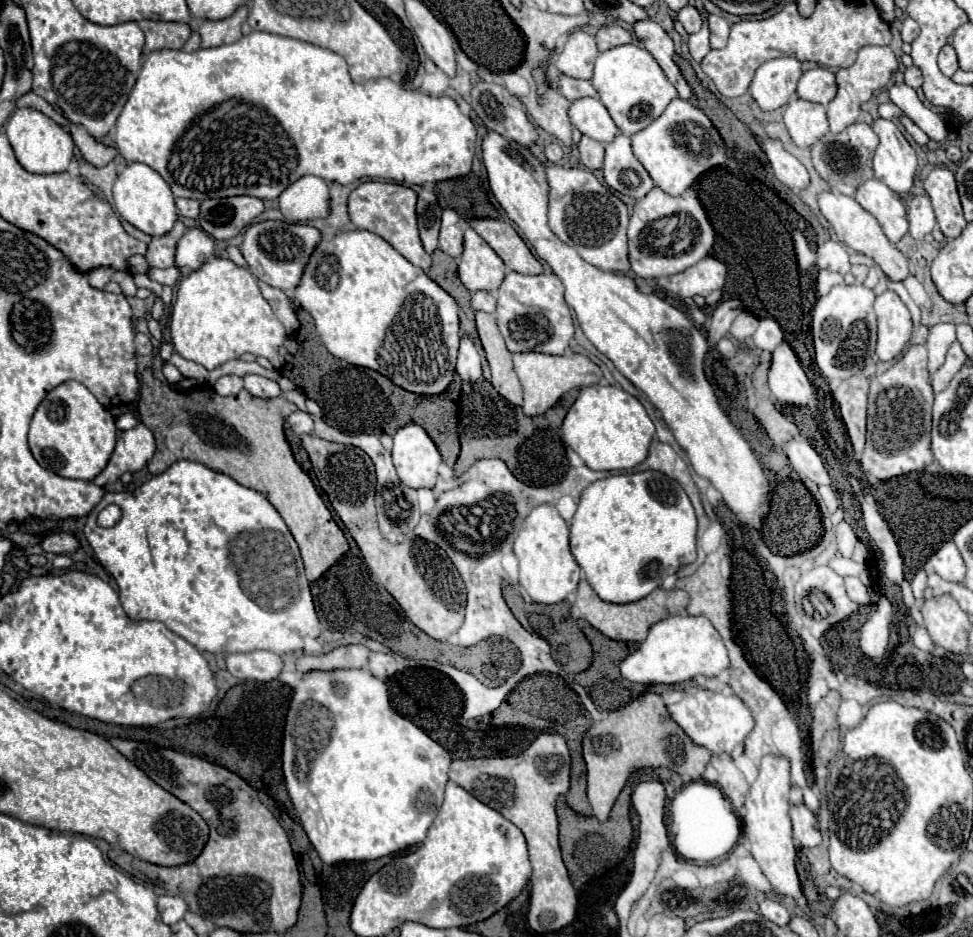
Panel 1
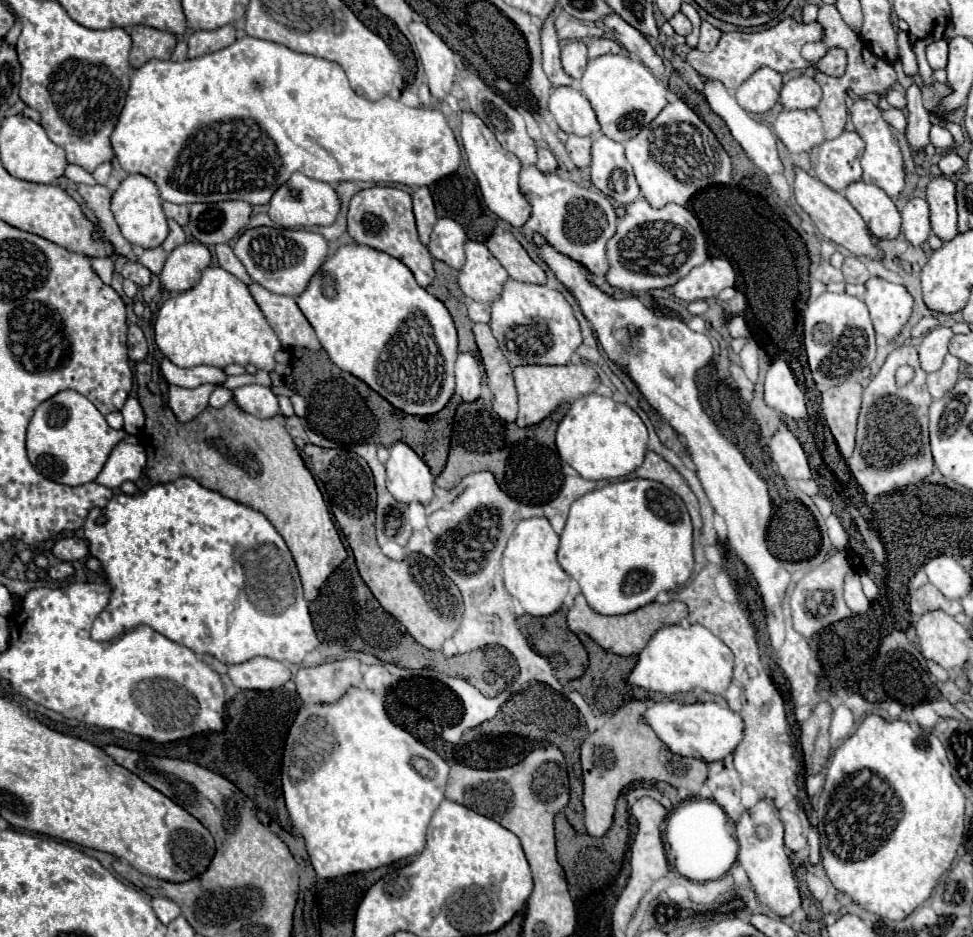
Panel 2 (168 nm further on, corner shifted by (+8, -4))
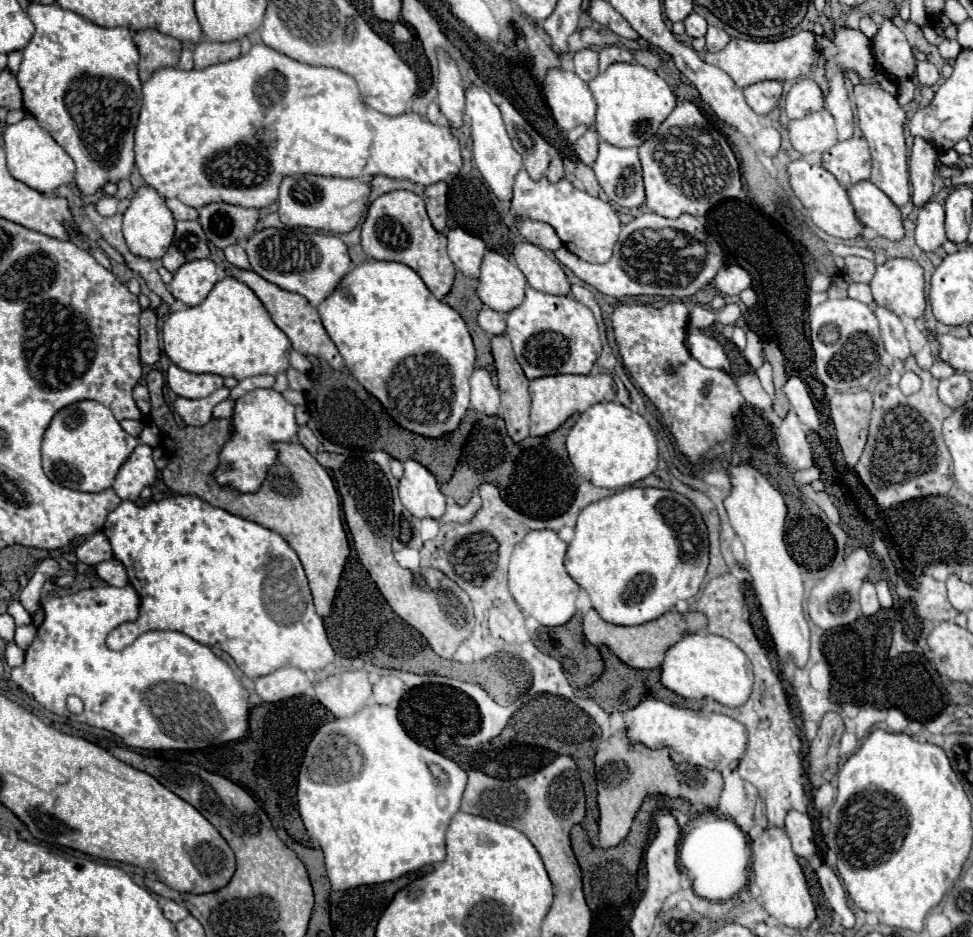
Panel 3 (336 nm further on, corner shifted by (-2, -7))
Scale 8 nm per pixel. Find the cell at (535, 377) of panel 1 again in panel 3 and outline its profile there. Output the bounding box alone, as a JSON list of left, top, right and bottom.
[530,374,614,436]

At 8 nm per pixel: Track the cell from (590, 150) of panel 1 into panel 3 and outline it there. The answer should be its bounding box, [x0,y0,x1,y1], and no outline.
[574,128,600,166]

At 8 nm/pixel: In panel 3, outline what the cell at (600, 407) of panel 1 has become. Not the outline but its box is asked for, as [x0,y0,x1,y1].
[568,402,658,488]

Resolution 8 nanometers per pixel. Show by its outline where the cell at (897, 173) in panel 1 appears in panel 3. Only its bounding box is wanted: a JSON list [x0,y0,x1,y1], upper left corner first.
[854,82,910,208]

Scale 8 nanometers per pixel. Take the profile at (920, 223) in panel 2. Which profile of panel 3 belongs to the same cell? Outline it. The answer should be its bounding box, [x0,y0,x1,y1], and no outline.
[916,200,946,252]

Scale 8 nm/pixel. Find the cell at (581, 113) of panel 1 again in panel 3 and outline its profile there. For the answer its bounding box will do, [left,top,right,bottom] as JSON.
[542,68,596,130]

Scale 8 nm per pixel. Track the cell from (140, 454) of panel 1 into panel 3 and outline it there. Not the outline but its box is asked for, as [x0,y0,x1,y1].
[112,444,156,502]

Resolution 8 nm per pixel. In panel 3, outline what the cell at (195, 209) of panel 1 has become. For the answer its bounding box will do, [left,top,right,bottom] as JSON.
[168,200,198,220]

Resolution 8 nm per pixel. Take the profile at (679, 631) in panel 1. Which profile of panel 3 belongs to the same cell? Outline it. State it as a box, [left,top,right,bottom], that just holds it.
[660,632,754,708]

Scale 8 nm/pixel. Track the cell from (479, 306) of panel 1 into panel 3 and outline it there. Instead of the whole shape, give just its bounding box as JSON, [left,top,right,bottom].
[478,308,506,336]

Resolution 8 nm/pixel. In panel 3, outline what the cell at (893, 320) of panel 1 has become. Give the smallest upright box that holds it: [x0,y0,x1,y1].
[870,258,926,318]

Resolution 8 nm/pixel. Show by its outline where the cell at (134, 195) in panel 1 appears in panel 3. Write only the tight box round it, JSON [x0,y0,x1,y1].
[122,186,174,260]

